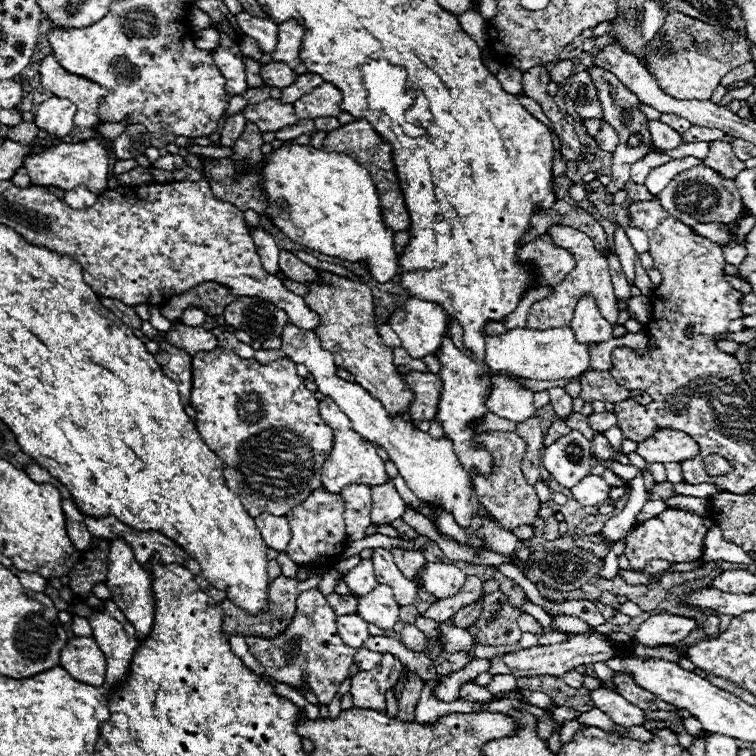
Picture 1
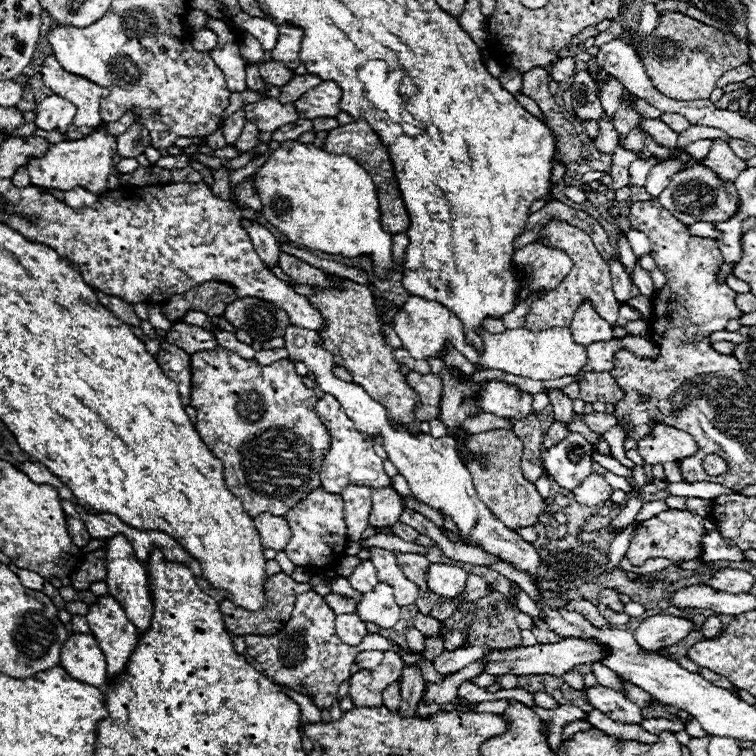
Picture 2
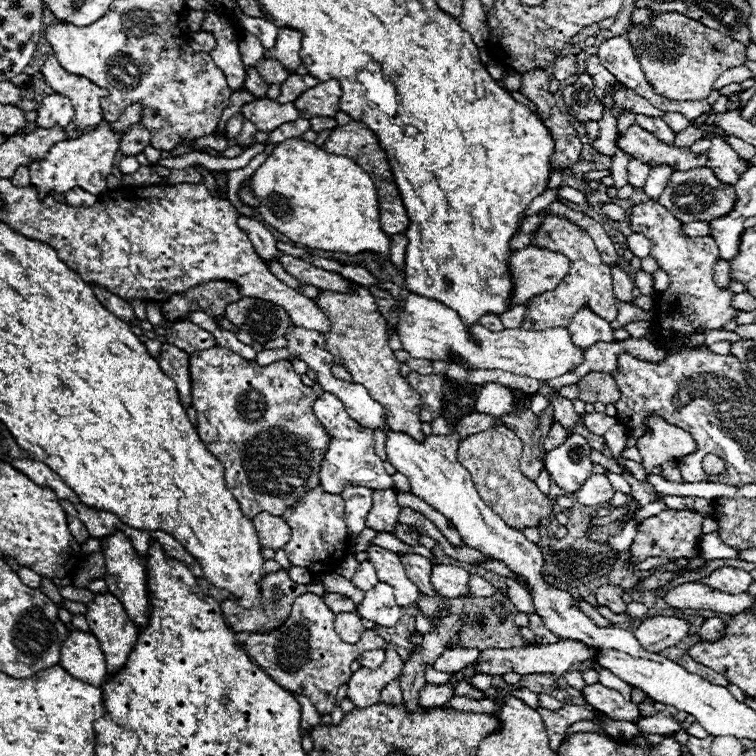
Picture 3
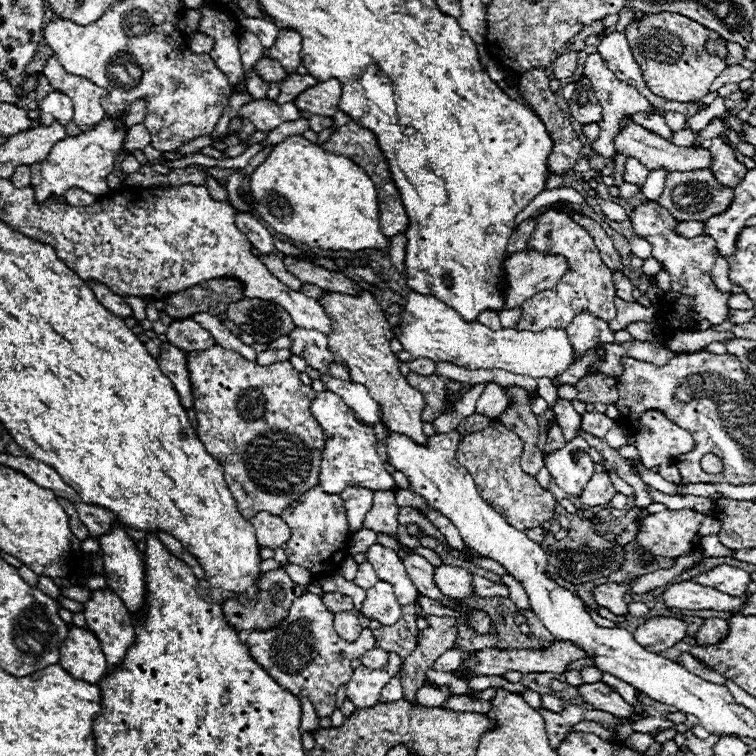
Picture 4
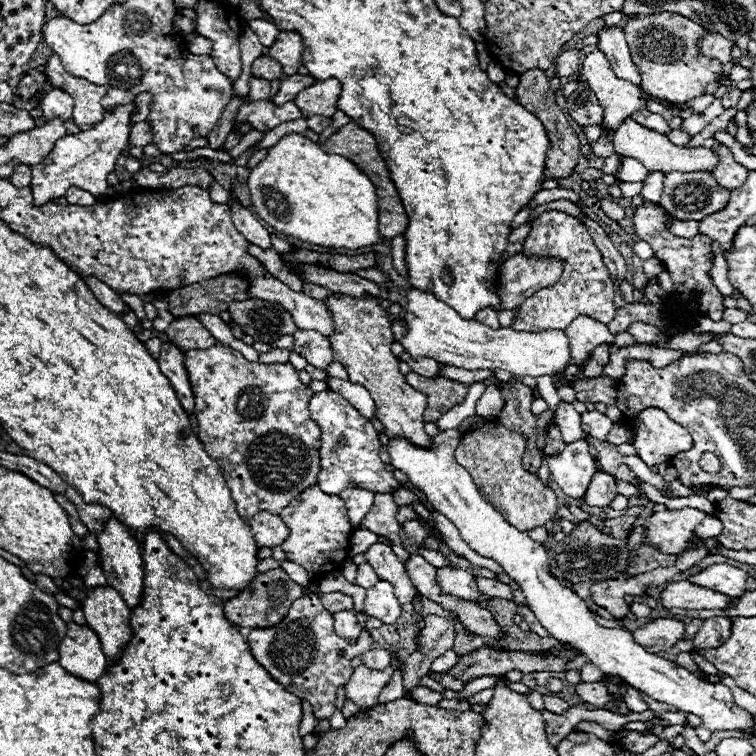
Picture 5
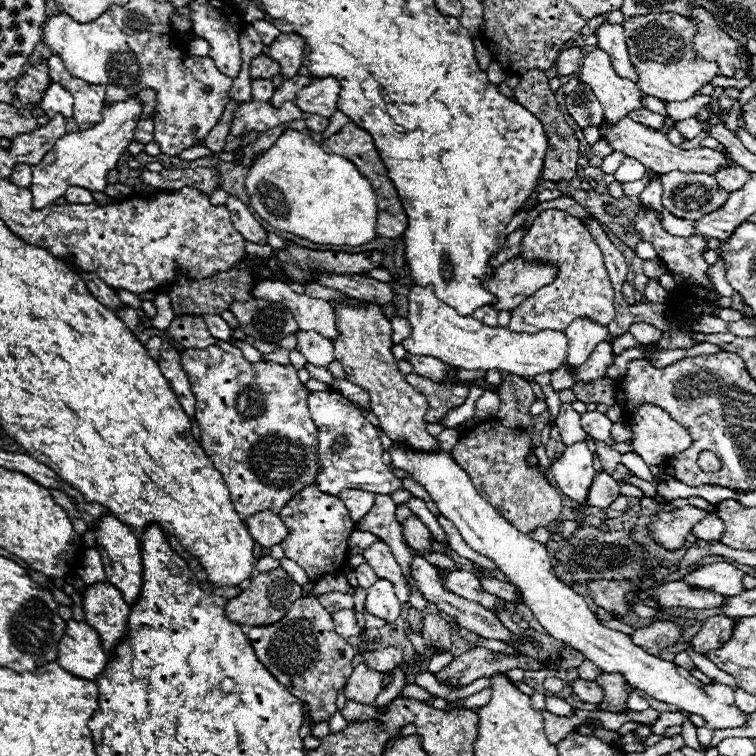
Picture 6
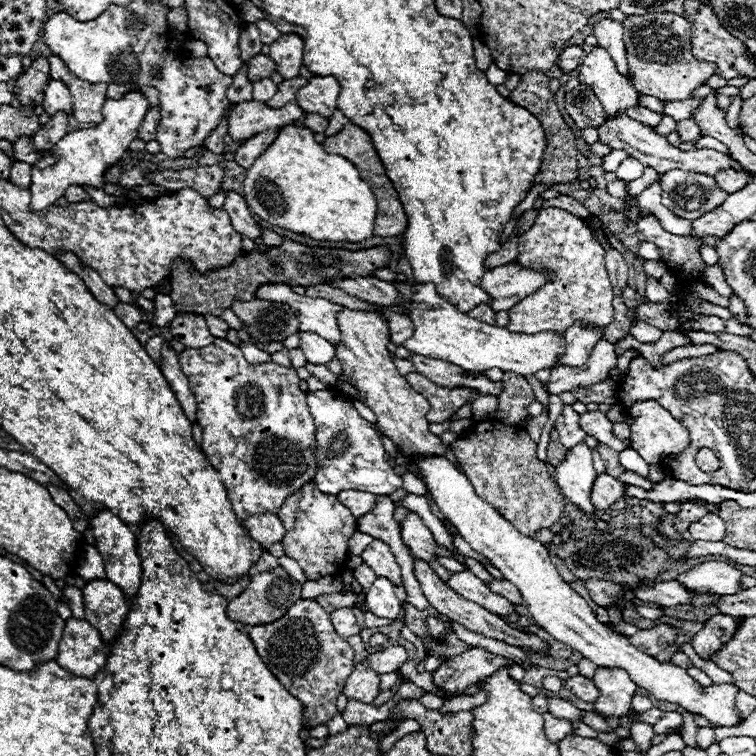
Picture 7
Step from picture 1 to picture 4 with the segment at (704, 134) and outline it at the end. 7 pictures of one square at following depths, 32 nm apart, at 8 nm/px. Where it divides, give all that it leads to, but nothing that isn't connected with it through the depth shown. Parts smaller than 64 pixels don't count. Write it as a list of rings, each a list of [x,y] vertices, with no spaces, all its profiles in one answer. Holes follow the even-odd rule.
[[[678,130],[678,132],[672,132],[672,144],[678,144],[678,146],[690,146],[694,142],[696,134],[692,134],[690,130]]]

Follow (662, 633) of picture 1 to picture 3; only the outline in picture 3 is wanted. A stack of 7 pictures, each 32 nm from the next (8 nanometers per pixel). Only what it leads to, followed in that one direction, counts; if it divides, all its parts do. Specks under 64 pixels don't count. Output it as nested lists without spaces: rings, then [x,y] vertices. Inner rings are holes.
[[[674,616],[646,618],[634,630],[634,638],[648,652],[662,652],[664,648],[676,646],[684,636],[688,636],[688,622]]]

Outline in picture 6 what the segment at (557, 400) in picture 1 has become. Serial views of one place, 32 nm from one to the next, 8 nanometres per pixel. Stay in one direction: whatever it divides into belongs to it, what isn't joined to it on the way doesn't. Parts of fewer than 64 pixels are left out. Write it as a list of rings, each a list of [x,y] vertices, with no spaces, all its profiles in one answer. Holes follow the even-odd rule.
[[[562,404],[562,410],[554,424],[560,430],[564,446],[576,444],[578,440],[586,440],[586,432],[582,432],[582,426],[580,426],[580,414],[570,404]]]

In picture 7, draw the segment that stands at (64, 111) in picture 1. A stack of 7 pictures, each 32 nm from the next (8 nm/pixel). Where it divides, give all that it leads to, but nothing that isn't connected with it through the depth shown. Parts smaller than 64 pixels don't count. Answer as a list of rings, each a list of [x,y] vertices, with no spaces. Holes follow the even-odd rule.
[[[50,78],[50,82],[48,82],[46,88],[44,88],[42,108],[44,108],[50,116],[54,116],[54,114],[60,112],[60,110],[70,112],[70,110],[72,110],[72,96],[70,96],[70,90],[68,90],[60,80]]]

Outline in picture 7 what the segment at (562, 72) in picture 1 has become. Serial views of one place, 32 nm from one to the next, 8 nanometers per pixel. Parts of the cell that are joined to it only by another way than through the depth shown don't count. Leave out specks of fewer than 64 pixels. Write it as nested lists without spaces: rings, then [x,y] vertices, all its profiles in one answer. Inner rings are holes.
[[[584,44],[582,46],[570,46],[570,48],[566,48],[564,52],[562,52],[562,56],[560,56],[560,60],[558,60],[558,66],[564,70],[564,72],[572,72],[572,70],[576,70],[578,66],[580,66],[580,62],[582,62],[582,56],[584,56]]]

